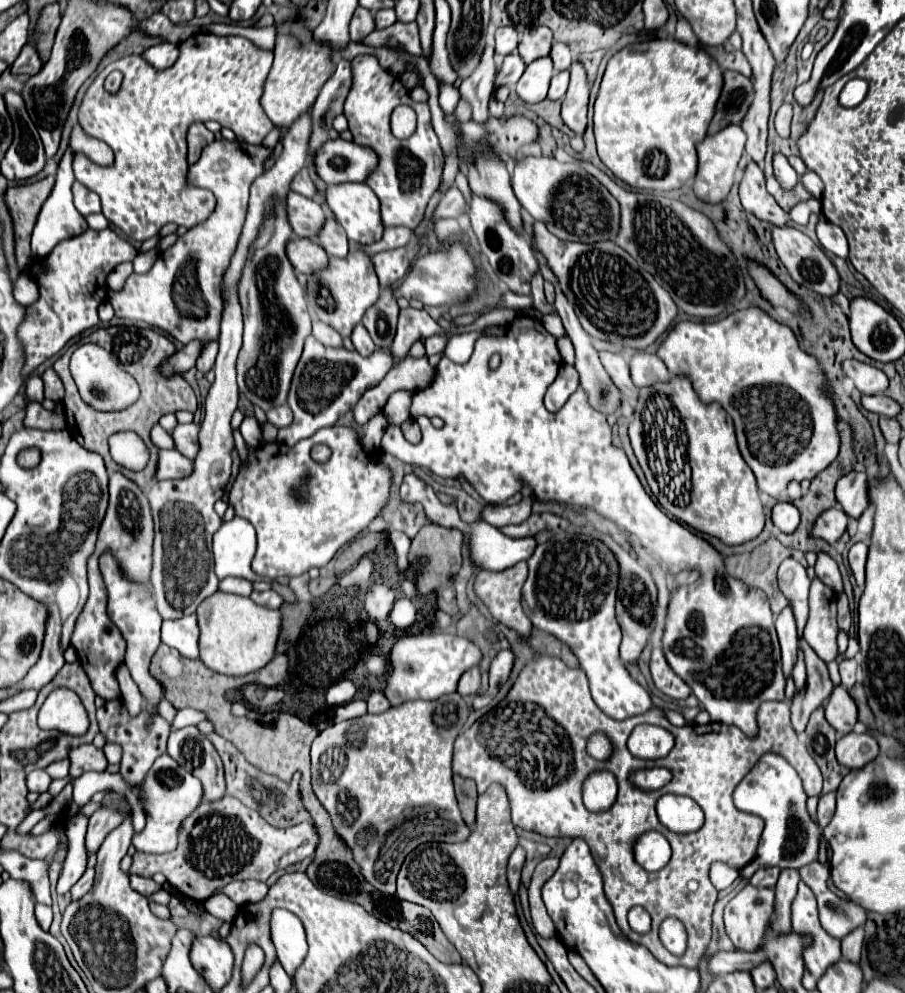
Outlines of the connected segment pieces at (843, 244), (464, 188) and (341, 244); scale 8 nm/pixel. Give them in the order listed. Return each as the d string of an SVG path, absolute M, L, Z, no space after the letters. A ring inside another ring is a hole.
M824 215L818 217L818 225L816 225L816 233L818 233L818 241L820 245L828 251L828 253L834 253L838 257L848 257L848 241L846 241L846 235L844 231L830 223Z
M459 169L456 178L455 178L455 184L459 188L459 190L464 195L464 198L466 200L466 206L465 206L465 212L469 212L469 200L470 200L470 188L468 184L467 177L463 171L463 169Z
M326 217L322 229L318 231L316 237L328 255L334 255L334 257L346 257L348 255L346 233L342 231L342 227L338 227L338 223L332 217Z

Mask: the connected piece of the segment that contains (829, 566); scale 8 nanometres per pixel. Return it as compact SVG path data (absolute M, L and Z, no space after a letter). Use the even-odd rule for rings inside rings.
M818 553L816 577L818 577L824 585L828 585L830 589L834 589L836 593L842 593L842 577L840 577L838 565L834 563L834 559L830 559L830 555Z

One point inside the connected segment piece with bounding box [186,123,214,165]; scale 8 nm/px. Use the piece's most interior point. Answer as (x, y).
(198, 135)

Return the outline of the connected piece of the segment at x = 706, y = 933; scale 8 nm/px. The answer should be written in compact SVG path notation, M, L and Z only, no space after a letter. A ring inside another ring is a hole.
M534 653L534 657L518 673L506 697L468 731L456 737L452 771L464 779L476 781L478 793L486 791L492 783L500 783L506 789L512 823L516 827L538 831L548 837L582 837L588 843L596 865L600 867L604 895L612 905L622 933L630 941L644 945L664 965L698 967L712 937L712 909L718 895L708 877L710 865L714 861L722 861L728 867L742 869L754 857L754 847L758 845L764 829L764 821L758 815L744 813L734 807L732 793L736 785L764 753L776 753L788 759L798 771L808 797L822 793L822 775L792 729L788 703L762 703L757 721L759 732L756 739L746 739L738 727L726 723L686 725L678 729L666 719L664 709L660 707L652 707L648 713L626 721L614 721L606 717L592 701L588 679L582 669L572 669L558 657ZM640 723L660 725L676 737L676 745L670 755L658 761L632 757L632 753L626 749L626 739ZM522 731L536 731L538 735L536 767L530 767L534 761L526 759L526 743L530 743L530 735L522 735ZM592 733L604 733L610 739L612 755L606 761L592 763L592 757L586 753L586 743ZM652 767L672 769L674 779L656 791L644 791L630 783L630 775L634 771ZM594 769L608 769L618 779L618 799L608 811L602 813L590 813L582 803L582 779ZM664 793L694 799L706 817L702 829L688 835L668 831L656 817L656 801ZM646 831L662 833L672 845L672 861L659 872L640 869L632 855L632 845ZM634 905L642 905L652 917L652 931L646 935L634 933L626 921L626 915ZM666 917L680 919L688 929L688 949L680 957L664 949L658 937L658 927Z

